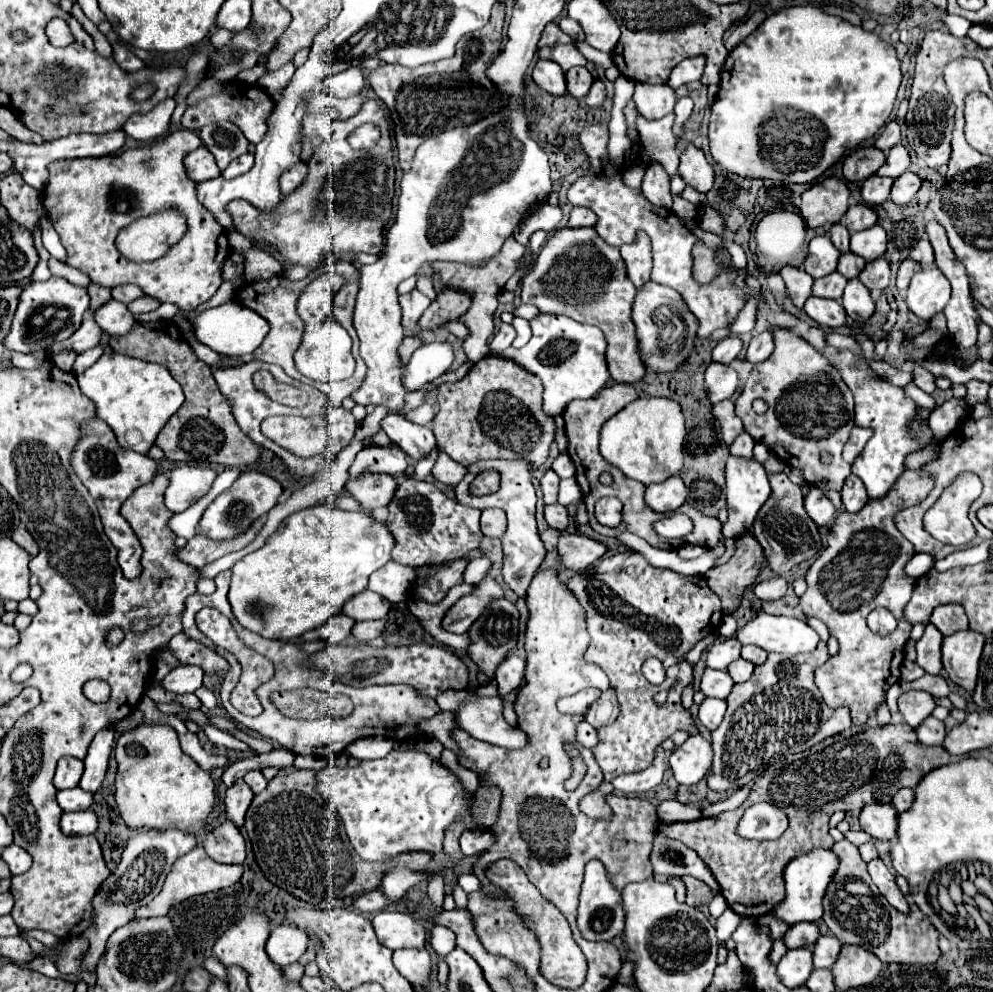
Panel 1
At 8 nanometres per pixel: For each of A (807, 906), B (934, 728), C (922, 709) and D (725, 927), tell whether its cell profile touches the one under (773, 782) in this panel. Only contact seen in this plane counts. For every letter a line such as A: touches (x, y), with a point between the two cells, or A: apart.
A: touches (784, 866)
B: touches (924, 744)
C: touches (908, 725)
D: touches (739, 913)

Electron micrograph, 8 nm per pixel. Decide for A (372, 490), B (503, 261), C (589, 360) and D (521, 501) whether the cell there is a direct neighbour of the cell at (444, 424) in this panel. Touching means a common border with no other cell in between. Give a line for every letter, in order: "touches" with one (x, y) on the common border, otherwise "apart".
A: apart
B: touches (483, 357)
C: touches (530, 373)
D: touches (503, 457)

